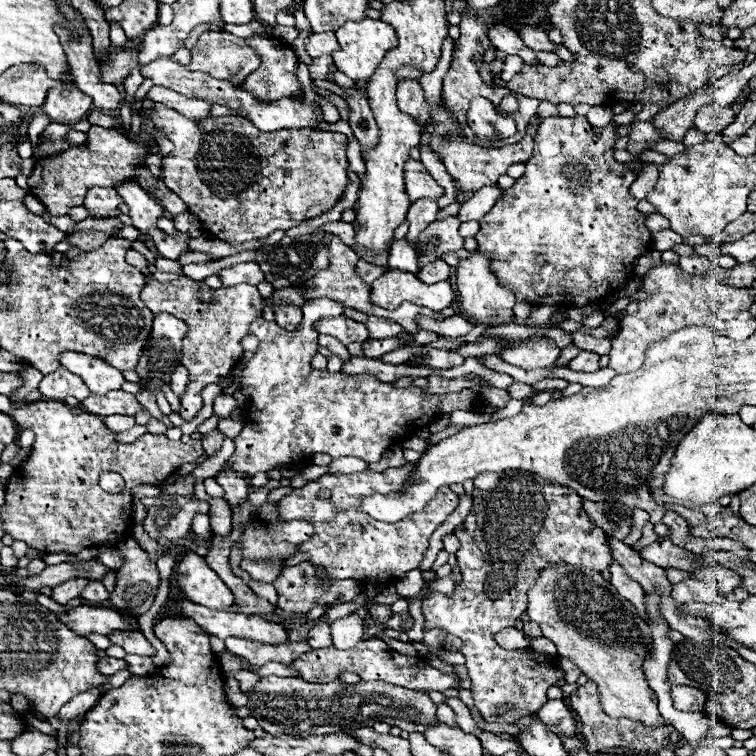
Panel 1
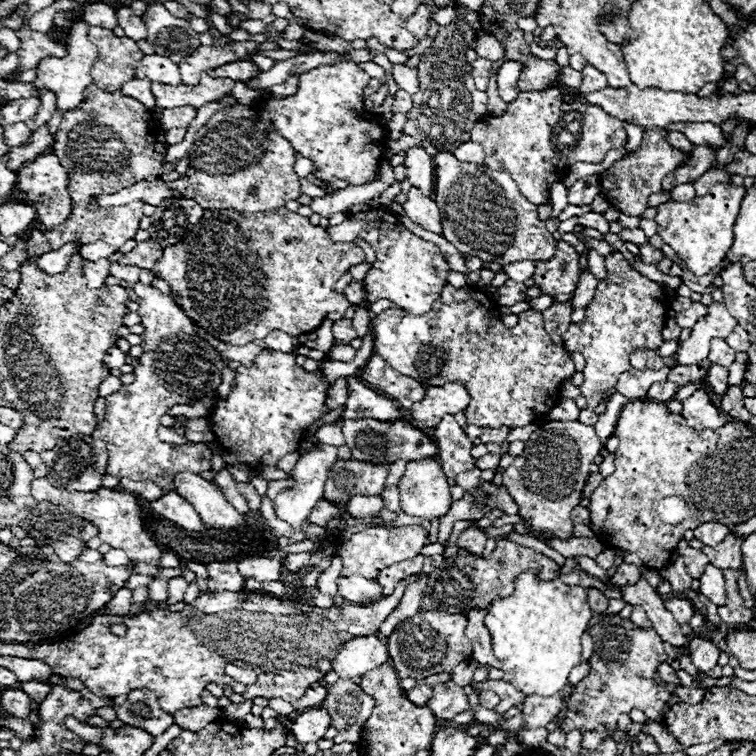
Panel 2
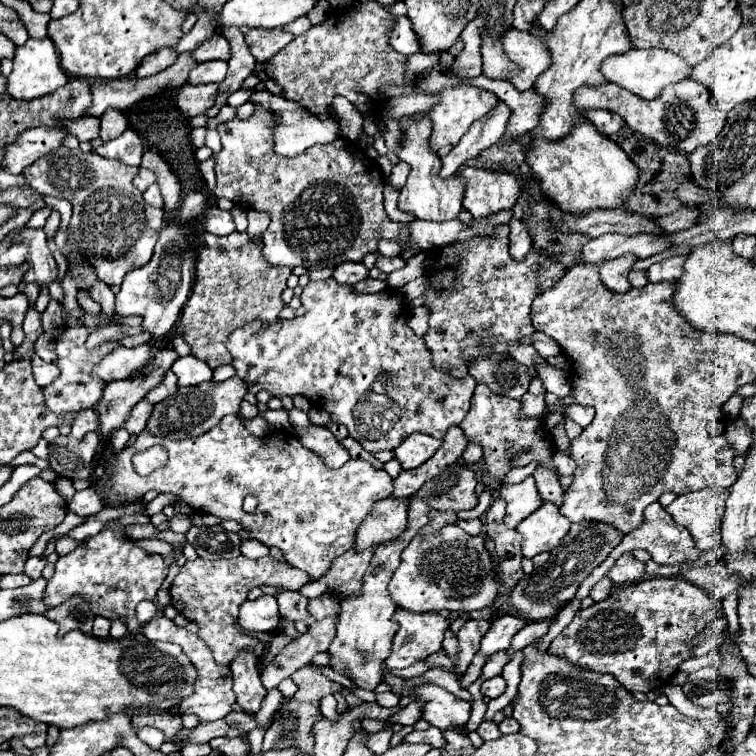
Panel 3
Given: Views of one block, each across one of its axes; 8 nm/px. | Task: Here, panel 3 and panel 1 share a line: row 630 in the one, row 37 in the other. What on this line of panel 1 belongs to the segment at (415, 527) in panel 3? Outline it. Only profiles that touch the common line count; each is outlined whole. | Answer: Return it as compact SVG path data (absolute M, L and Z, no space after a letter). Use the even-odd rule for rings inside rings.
M362 18L358 22L346 22L344 26L340 26L340 30L336 30L336 38L342 48L336 50L336 54L332 54L334 64L340 72L344 72L350 80L356 80L356 82L368 80L376 72L382 58L396 46L394 28L384 24L382 20L372 20L372 18Z

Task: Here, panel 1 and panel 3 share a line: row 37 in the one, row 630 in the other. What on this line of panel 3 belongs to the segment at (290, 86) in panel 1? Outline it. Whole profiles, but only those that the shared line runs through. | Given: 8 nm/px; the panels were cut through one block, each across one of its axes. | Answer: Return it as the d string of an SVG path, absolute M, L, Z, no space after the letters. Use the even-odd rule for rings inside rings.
M262 594L254 602L244 602L240 606L238 622L246 630L274 632L278 628L278 620L280 620L280 614L278 614L278 604L274 596Z

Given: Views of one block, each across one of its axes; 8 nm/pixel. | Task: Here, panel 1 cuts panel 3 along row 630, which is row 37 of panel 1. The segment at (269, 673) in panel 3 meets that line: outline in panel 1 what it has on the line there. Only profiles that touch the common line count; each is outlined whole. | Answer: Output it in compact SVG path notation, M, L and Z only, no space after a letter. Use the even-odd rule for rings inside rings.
M320 32L320 34L310 34L306 38L306 52L312 58L324 56L324 54L332 54L334 50L338 50L340 44L336 42L334 32Z

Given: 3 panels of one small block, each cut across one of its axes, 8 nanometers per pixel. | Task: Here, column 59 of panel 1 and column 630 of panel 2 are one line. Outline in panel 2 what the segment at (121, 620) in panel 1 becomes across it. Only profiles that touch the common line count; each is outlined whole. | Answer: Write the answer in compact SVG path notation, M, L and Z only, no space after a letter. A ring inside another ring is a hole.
M634 606L630 620L640 628L652 628L652 622L648 620L648 614L642 610L642 606Z

